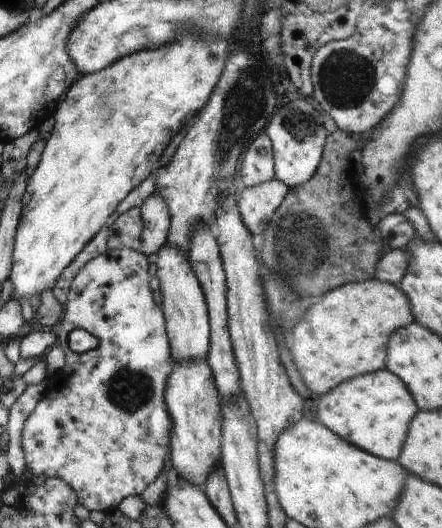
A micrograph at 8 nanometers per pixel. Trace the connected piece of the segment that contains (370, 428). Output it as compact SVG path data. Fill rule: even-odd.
M387 369L343 381L338 388L314 401L317 401L314 406L323 426L358 449L395 462L405 448L411 421L419 411L406 383Z

